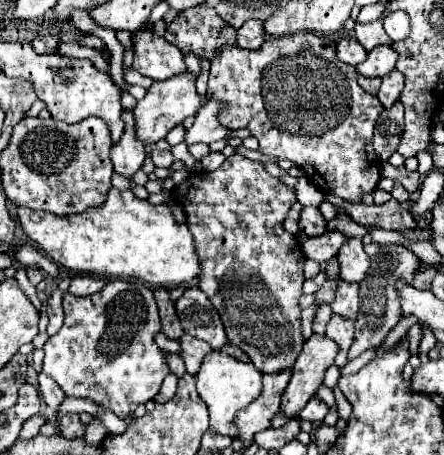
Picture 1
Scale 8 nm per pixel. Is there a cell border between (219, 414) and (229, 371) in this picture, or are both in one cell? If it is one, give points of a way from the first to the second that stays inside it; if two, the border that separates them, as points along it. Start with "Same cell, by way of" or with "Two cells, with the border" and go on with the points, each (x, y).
Same cell, by way of (220, 393)

